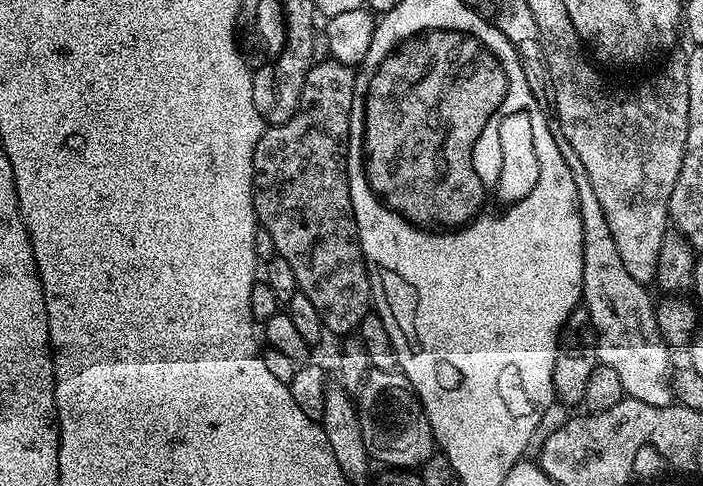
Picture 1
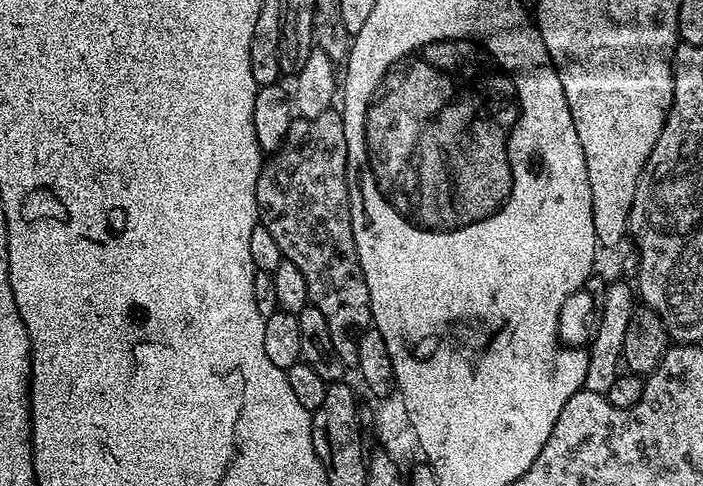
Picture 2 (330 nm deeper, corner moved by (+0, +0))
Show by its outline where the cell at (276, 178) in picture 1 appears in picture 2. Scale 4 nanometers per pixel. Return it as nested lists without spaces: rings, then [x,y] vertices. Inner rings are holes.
[[[329,110],[318,118],[296,118],[288,128],[280,147],[263,161],[258,182],[256,201],[260,211],[259,223],[268,231],[270,239],[283,259],[294,262],[306,282],[308,302],[326,318],[330,339],[345,369],[355,369],[358,362],[360,335],[372,324],[372,305],[368,303],[368,287],[362,274],[358,250],[354,242],[352,215],[348,205],[348,151],[344,117],[339,111]]]

